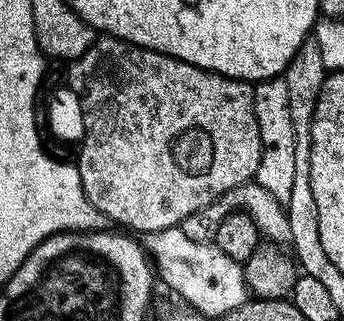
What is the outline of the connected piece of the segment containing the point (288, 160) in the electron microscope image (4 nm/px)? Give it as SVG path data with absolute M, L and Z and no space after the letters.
M268 78L253 87L255 119L258 121L259 139L262 140L262 156L258 164L255 181L265 188L270 196L285 206L294 190L295 149L294 124L290 115L290 99L286 82L279 78Z

